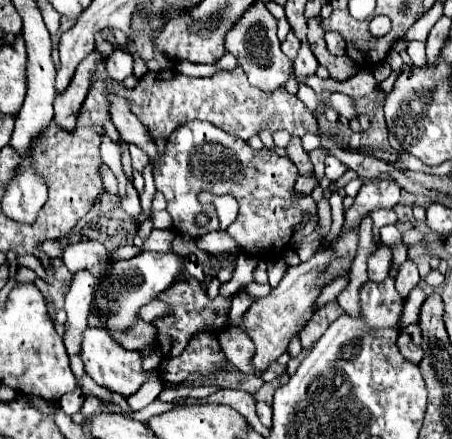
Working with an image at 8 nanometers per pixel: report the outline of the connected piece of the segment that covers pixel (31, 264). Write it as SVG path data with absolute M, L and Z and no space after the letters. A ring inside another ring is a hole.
M34 255L18 257L18 265L24 265L24 267L28 267L28 269L32 269L32 271L38 275L38 279L42 279L42 281L46 281L46 283L48 283L48 275L46 275L46 271L44 271L42 263L40 263Z

